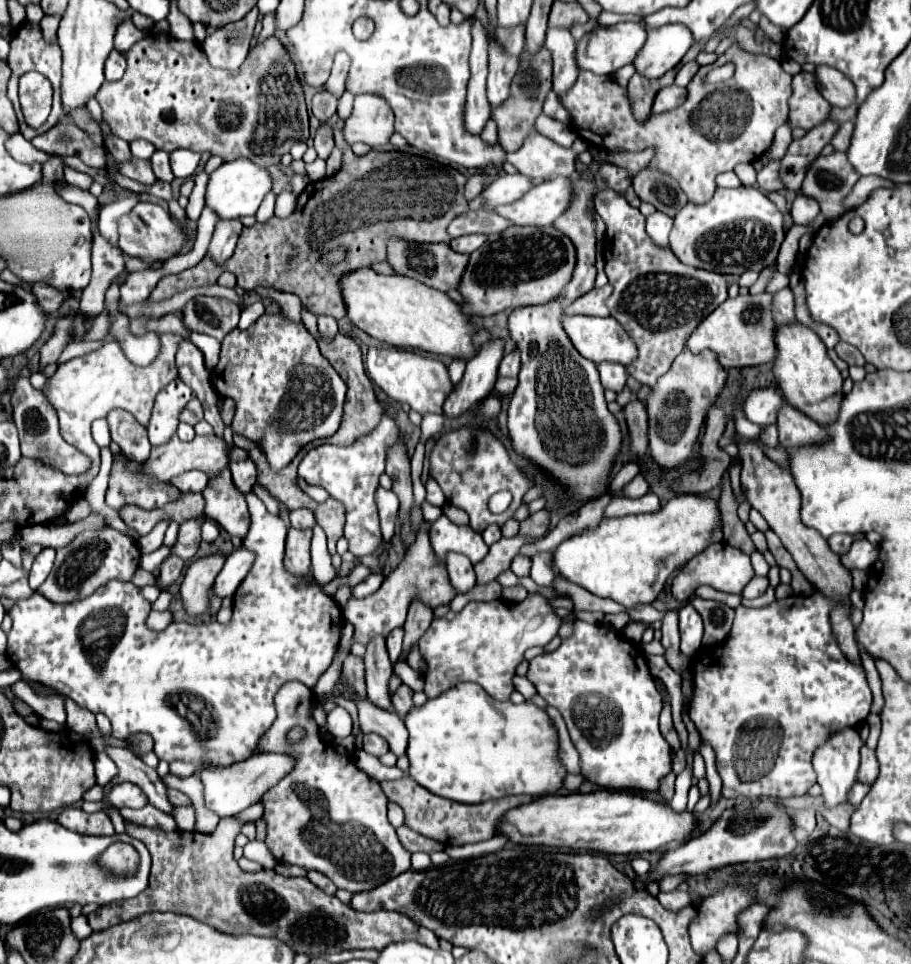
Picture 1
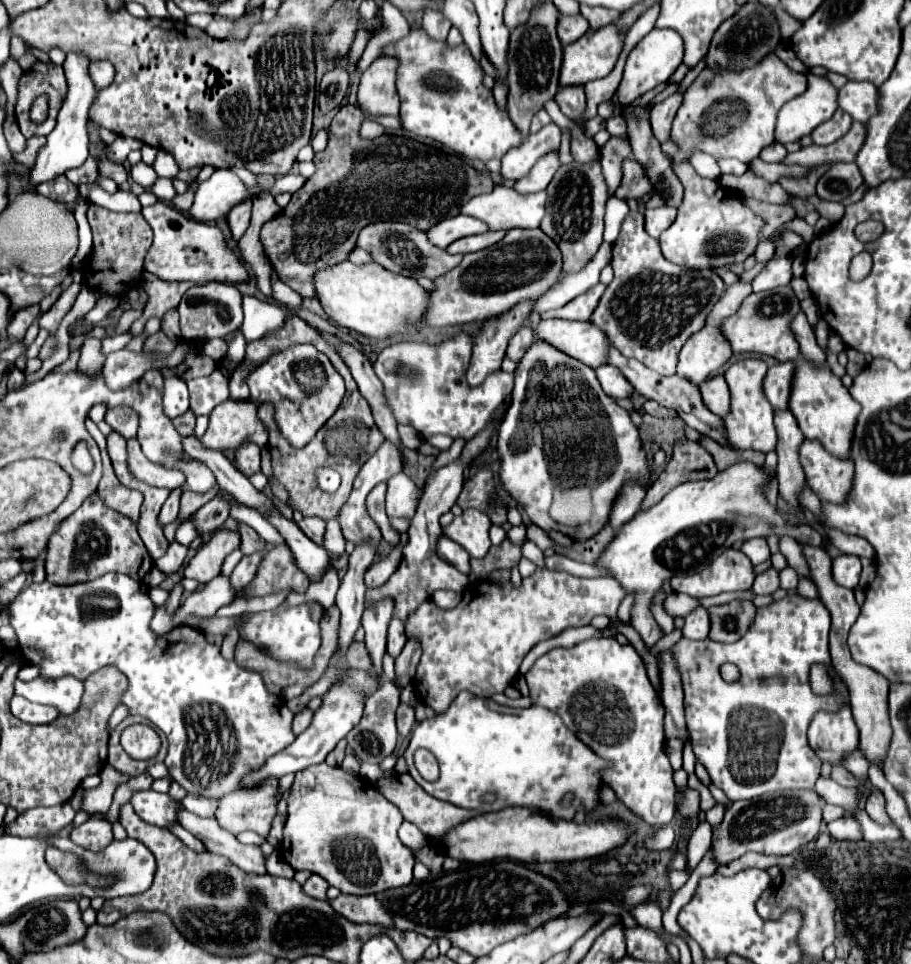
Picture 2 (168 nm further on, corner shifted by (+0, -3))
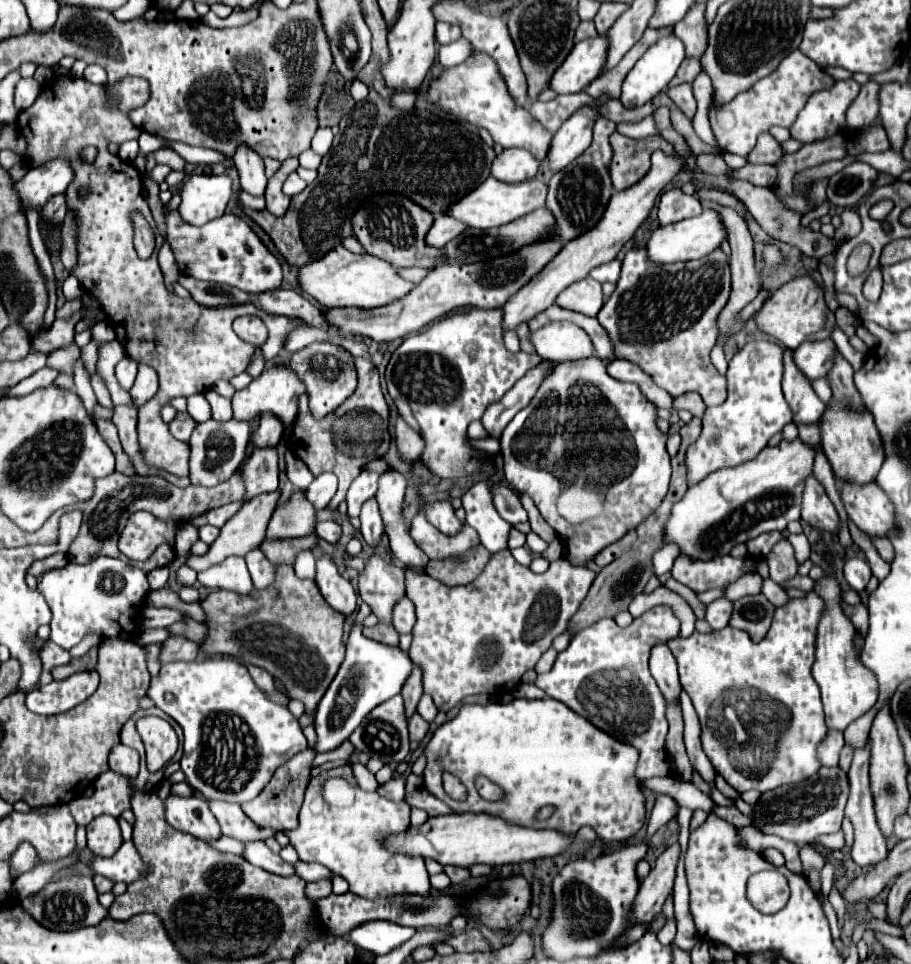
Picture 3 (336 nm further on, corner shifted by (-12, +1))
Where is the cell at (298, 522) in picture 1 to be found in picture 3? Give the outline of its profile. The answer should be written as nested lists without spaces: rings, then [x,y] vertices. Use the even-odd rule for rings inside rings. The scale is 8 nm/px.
[[[319,522],[317,536],[329,544],[337,544],[337,540],[341,538],[341,526],[337,522]]]

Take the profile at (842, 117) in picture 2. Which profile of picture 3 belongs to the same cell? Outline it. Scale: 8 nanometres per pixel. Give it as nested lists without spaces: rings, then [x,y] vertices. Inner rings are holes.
[[[867,82],[861,86],[859,98],[855,98],[847,112],[847,124],[851,128],[867,128],[873,124],[879,114],[879,90],[881,84],[877,82]]]

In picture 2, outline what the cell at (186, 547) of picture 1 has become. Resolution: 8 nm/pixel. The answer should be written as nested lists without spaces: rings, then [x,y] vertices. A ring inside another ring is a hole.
[[[215,496],[211,502],[207,502],[203,508],[199,508],[195,512],[195,528],[199,530],[199,534],[211,534],[217,528],[223,526],[223,522],[229,516],[229,506],[223,498]]]

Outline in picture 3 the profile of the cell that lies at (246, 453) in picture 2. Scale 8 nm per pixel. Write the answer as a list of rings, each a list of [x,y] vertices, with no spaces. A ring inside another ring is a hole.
[[[263,414],[259,430],[253,436],[255,446],[277,446],[283,434],[283,422],[275,414]]]

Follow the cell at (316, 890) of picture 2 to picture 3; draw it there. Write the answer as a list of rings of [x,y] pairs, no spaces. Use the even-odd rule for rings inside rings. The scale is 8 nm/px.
[[[327,880],[311,882],[311,884],[305,886],[305,892],[307,892],[307,898],[311,898],[311,900],[325,898],[327,894],[331,894],[331,882],[327,882]]]

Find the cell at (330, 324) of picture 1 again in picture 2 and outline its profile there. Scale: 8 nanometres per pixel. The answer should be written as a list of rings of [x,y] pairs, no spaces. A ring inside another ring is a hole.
[[[273,274],[273,298],[291,310],[299,310],[303,304],[303,298],[299,294],[295,294],[287,284],[279,282],[275,274]]]

